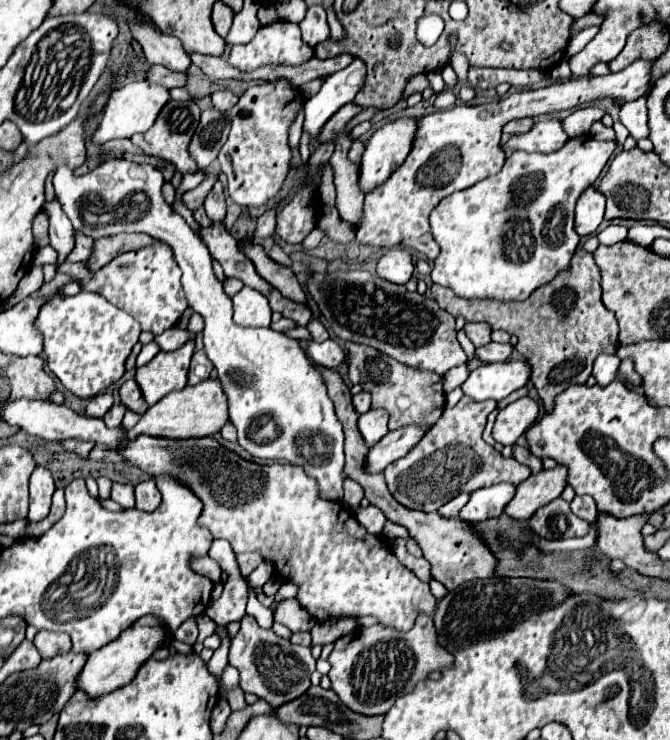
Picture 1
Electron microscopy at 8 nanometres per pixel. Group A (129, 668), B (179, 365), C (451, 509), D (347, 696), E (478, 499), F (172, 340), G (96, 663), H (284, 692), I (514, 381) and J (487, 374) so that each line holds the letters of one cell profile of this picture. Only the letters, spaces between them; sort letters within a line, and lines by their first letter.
A G
B
C
D
E
F
H
I J

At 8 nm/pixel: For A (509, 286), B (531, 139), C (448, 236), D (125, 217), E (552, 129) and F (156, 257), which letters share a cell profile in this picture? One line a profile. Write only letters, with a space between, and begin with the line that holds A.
A C
B E
D
F

